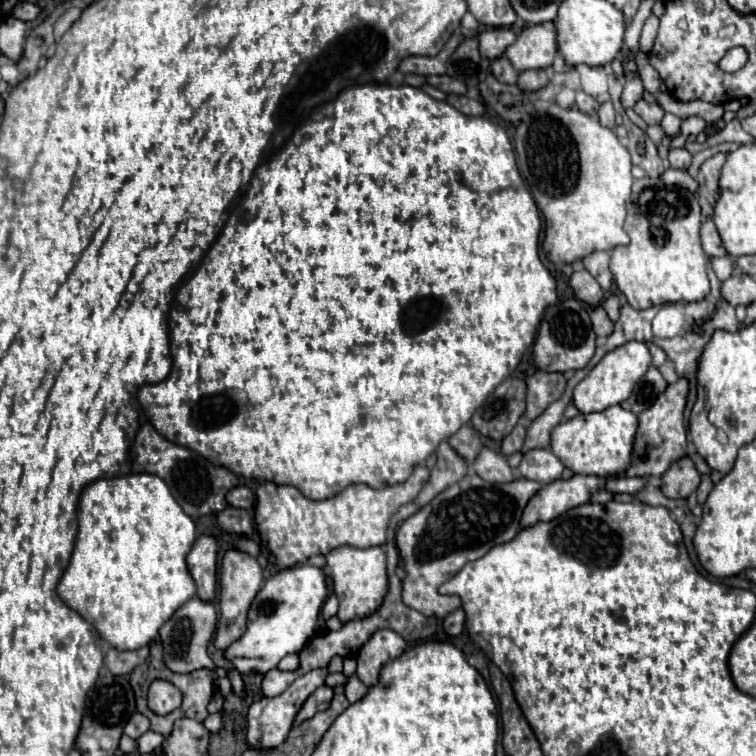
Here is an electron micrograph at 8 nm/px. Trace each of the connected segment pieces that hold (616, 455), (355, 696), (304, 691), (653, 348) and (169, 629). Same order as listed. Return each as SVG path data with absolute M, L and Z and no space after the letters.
M616 404L602 412L578 414L570 420L562 420L552 430L550 448L562 460L562 464L568 466L574 474L610 476L624 472L628 468L636 428L638 428L638 418Z
M350 676L344 684L344 694L350 702L358 702L366 692L368 692L368 688L356 676Z
M316 668L300 678L296 678L286 692L282 692L280 696L274 696L274 698L262 698L260 702L254 702L248 710L248 744L252 748L274 748L274 746L280 746L290 728L292 728L292 720L296 716L296 712L300 710L300 706L304 704L304 700L318 688L324 684L324 678L326 678L328 670L326 668Z
M648 342L648 350L650 350L650 354L652 354L652 364L654 364L656 368L660 368L660 366L666 364L666 354L664 354L662 348L658 348L654 342Z
M190 598L184 606L180 606L172 618L160 628L160 642L164 646L164 664L168 670L176 674L188 674L200 668L214 668L212 658L208 656L208 644L216 630L216 610L210 602L202 602L200 598Z

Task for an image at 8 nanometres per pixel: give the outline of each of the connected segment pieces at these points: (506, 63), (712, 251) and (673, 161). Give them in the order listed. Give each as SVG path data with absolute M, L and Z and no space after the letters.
M500 56L500 60L492 60L492 74L496 76L496 80L504 84L516 84L518 78L518 72L514 70L514 66L506 56Z
M704 218L702 228L700 228L700 240L702 240L702 248L706 252L706 256L726 256L726 250L722 248L722 240L716 232L716 226L712 222L712 218Z
M672 148L668 154L668 160L672 168L688 168L692 162L692 156L686 148Z

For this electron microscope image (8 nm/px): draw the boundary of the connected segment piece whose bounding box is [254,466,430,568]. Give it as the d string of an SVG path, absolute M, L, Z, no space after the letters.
M414 466L408 480L384 486L370 488L366 484L352 484L340 494L326 500L310 500L300 494L294 486L278 486L274 482L264 482L256 488L256 528L262 540L262 546L274 556L276 566L294 566L306 562L314 554L328 554L338 546L382 546L386 542L386 528L392 514L406 502L412 502L422 486L426 484L430 470L426 466Z

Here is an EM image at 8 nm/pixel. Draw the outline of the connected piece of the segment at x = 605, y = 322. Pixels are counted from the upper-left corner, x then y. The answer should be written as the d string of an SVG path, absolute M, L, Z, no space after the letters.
M596 306L590 310L590 318L592 318L592 326L594 326L594 332L596 336L608 336L612 332L612 322L608 318L608 314L604 312L602 306Z

